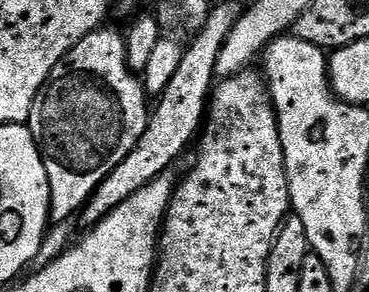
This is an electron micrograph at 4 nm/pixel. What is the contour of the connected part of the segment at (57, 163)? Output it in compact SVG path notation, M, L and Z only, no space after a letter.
M104 25L97 31L90 31L69 48L53 73L49 73L45 85L33 101L29 126L49 177L52 224L71 219L82 212L101 181L105 181L105 177L109 177L109 173L113 173L113 169L117 169L117 165L129 157L137 141L141 141L141 133L145 133L147 128L149 96L136 72L131 70L124 32L110 31L109 27Z

